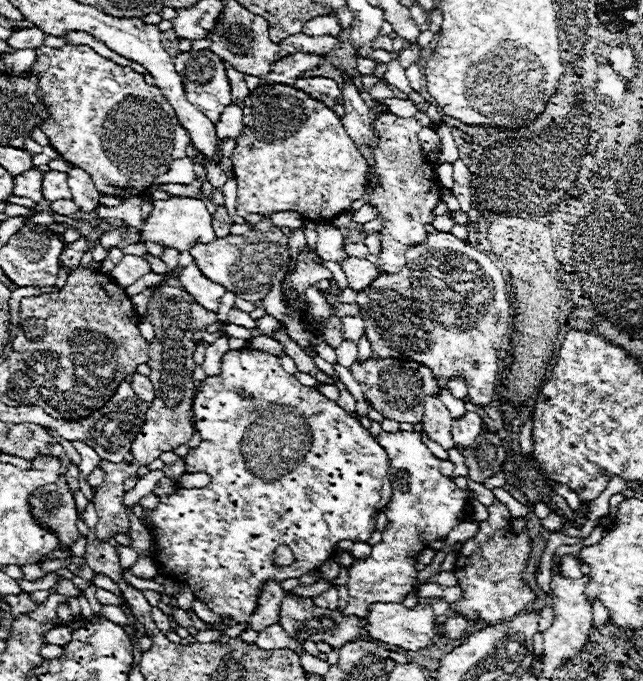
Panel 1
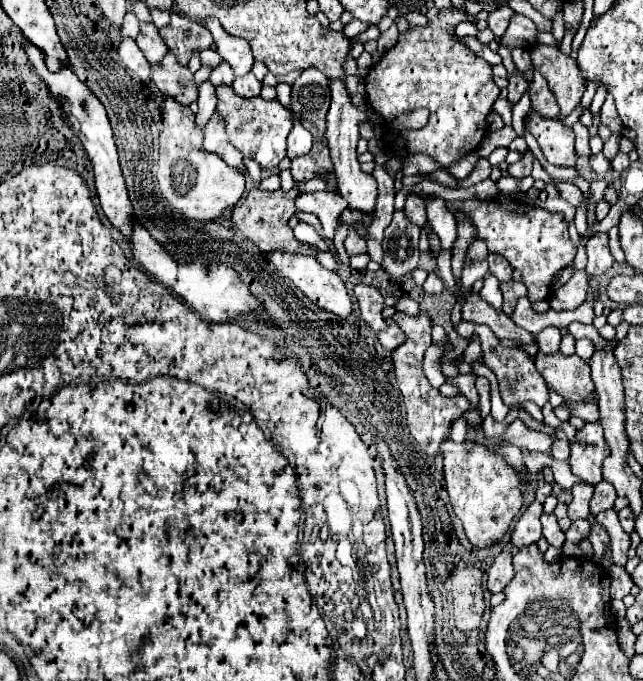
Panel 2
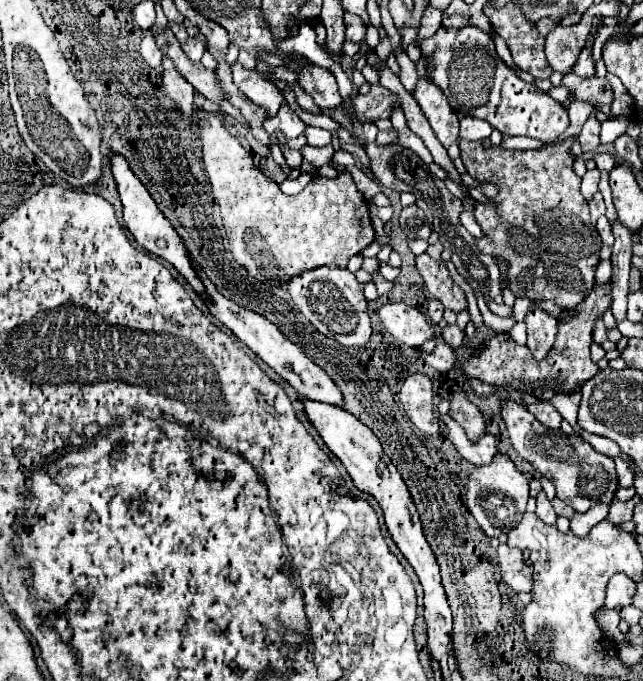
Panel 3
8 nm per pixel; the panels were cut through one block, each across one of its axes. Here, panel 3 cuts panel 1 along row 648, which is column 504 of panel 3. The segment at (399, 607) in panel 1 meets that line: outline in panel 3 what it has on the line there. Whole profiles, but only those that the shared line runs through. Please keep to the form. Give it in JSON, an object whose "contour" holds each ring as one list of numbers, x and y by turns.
{"contour":[[504,402,502,418,506,422,508,436,512,440,514,450,530,462,536,470,540,470,556,488,556,496,570,504,576,512,586,512,598,502,610,504,618,490,618,476,614,468,614,460,596,452,586,440,578,434,564,434,562,430,550,430,542,426,522,404]]}

